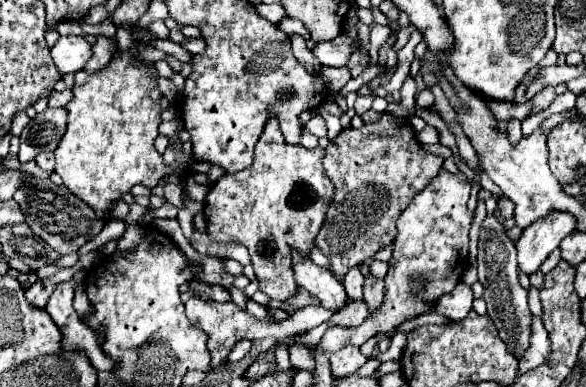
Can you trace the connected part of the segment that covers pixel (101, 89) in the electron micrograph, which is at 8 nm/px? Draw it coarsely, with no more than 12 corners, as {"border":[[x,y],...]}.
{"border":[[130,54],[74,74],[56,154],[106,222],[184,169],[154,148],[160,90]]}

